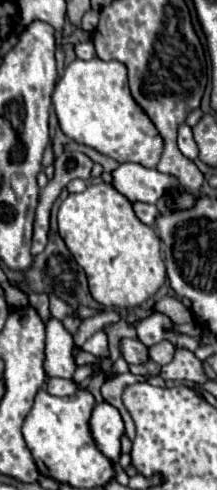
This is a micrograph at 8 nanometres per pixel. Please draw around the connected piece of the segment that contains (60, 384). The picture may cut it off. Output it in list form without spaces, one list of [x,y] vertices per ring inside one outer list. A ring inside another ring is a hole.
[[[47,378],[45,388],[53,396],[71,396],[77,392],[79,384],[73,378]]]

